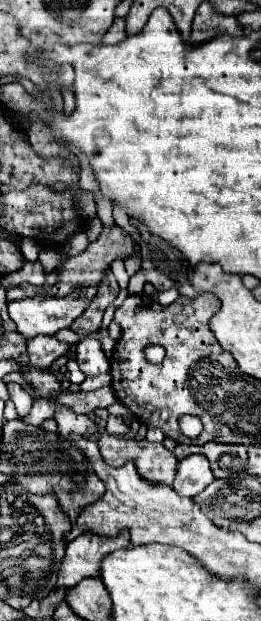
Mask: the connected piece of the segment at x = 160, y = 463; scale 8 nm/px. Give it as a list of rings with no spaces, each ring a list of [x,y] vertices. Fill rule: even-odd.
[[[101,431],[99,449],[105,463],[109,463],[111,467],[121,467],[127,461],[135,463],[139,475],[143,475],[143,479],[147,479],[149,483],[163,483],[171,487],[175,479],[177,459],[161,443],[121,439],[117,435],[107,435],[105,431]]]

